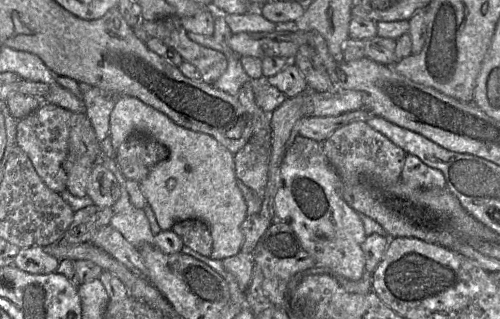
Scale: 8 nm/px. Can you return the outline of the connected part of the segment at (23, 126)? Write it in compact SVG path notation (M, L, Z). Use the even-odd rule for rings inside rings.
M43 104L17 123L17 145L27 154L43 182L61 194L67 189L68 173L63 163L68 155L70 119L73 112L55 104Z

